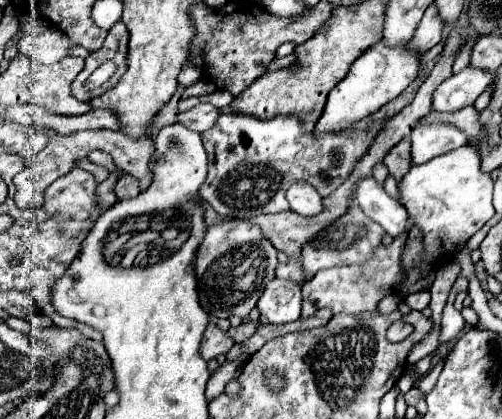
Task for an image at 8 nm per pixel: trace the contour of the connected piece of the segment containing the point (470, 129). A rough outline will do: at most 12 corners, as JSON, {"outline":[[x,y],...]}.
{"outline":[[474,106],[458,112],[430,112],[420,124],[452,122],[468,138],[484,138]]}

